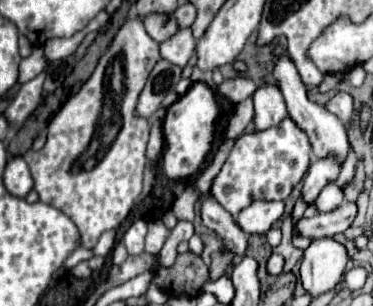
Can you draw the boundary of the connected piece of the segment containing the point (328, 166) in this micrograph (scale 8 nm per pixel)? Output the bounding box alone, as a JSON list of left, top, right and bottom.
[303,156,341,204]

